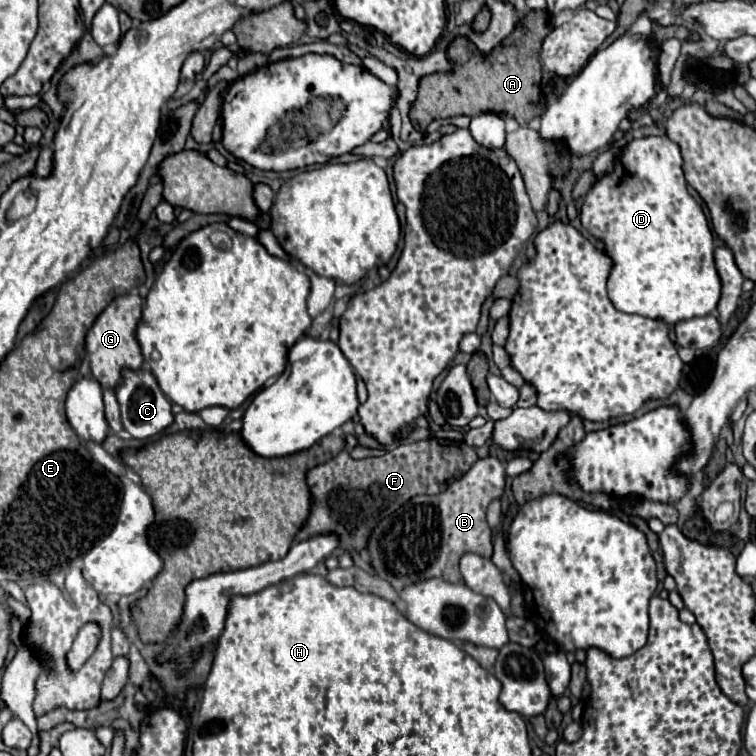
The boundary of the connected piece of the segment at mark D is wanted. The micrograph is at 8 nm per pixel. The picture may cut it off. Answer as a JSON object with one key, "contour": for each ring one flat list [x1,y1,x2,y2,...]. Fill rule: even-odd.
{"contour":[[666,135,632,139,614,161,614,169,592,185,580,207,582,227,604,243,604,253,612,259,608,277,608,297,618,311,636,313,666,323,678,323,708,315,720,299,720,277,714,267,714,235,706,215,686,189,682,175,682,155]]}

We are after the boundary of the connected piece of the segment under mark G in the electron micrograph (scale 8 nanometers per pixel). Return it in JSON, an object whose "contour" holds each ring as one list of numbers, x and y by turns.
{"contour":[[130,291,126,295,114,297,110,305,98,315,90,331,86,333,86,353,90,359,90,369,92,377,100,381,102,387,114,389,120,383,120,371,124,367,130,369,140,369,144,363,140,345,136,341,136,327,142,317,142,299,138,293]]}

